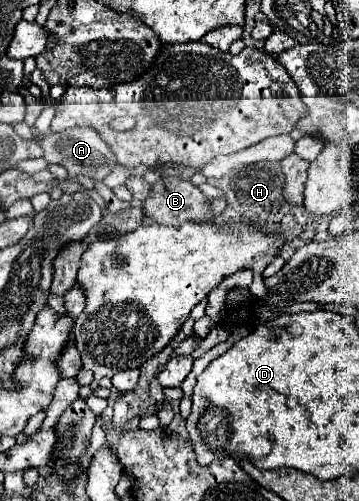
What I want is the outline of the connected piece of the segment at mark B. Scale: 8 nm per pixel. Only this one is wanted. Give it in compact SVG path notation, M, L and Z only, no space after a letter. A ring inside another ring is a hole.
M162 177L144 203L144 215L160 225L182 225L186 221L214 221L206 197L192 181Z

